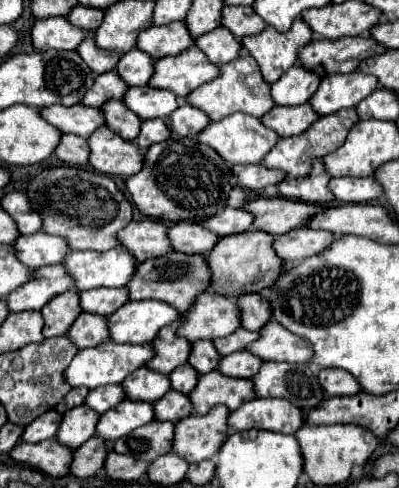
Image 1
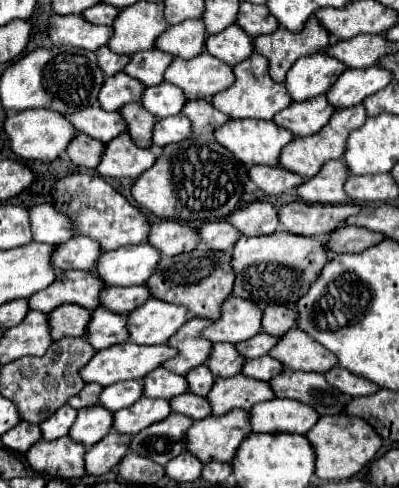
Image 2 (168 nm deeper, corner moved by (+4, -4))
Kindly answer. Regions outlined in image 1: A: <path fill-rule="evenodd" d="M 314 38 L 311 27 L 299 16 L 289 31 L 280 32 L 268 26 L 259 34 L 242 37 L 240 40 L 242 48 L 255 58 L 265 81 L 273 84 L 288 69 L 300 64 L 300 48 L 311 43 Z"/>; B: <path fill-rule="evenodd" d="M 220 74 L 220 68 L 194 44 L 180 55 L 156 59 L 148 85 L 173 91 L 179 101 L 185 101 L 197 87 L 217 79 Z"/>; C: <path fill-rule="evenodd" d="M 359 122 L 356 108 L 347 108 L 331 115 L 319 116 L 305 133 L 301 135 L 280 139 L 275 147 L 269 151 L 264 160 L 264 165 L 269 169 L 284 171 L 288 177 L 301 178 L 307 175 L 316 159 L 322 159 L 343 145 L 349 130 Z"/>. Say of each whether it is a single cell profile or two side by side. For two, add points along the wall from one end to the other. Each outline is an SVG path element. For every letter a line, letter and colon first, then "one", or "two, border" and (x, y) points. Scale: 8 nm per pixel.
A: one
B: one
C: one

